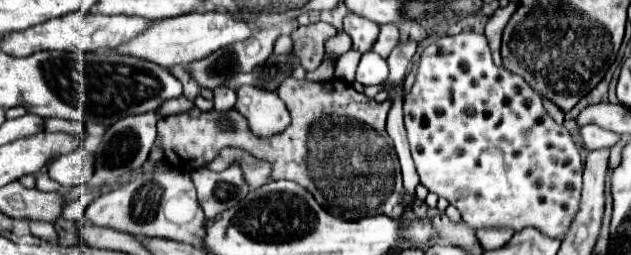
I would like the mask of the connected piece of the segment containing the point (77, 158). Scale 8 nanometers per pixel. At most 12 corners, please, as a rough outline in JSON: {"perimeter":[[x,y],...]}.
{"perimeter":[[78,148],[60,156],[48,170],[64,190],[88,184],[94,154]]}

